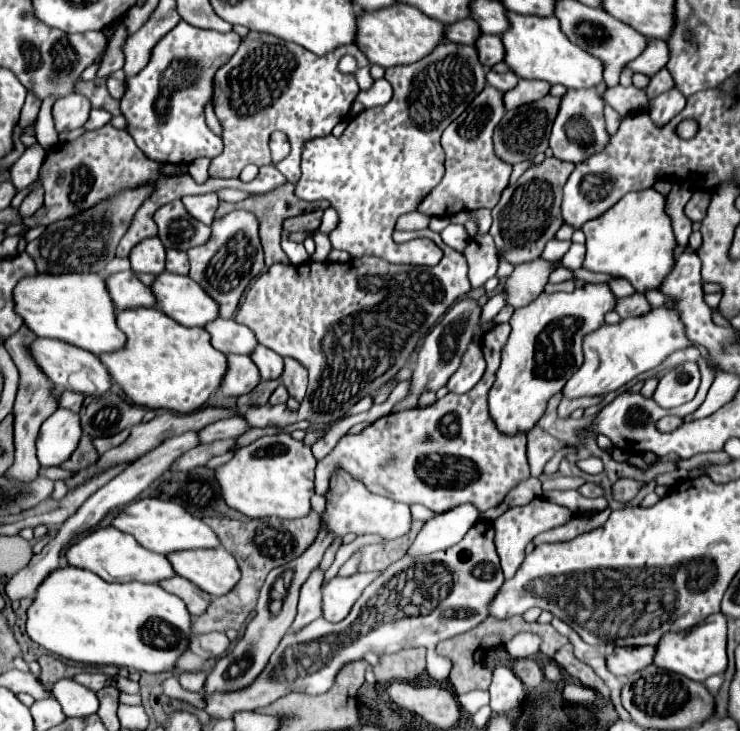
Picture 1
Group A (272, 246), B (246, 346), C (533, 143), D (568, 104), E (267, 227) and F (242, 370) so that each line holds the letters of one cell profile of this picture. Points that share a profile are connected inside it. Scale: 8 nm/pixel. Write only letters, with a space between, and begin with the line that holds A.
A E
B
C
D
F

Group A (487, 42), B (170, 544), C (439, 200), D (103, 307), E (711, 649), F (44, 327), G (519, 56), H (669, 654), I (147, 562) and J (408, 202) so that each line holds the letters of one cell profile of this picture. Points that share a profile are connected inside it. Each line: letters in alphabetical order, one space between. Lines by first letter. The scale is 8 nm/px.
A
B
C
D F
E H
G
I
J

